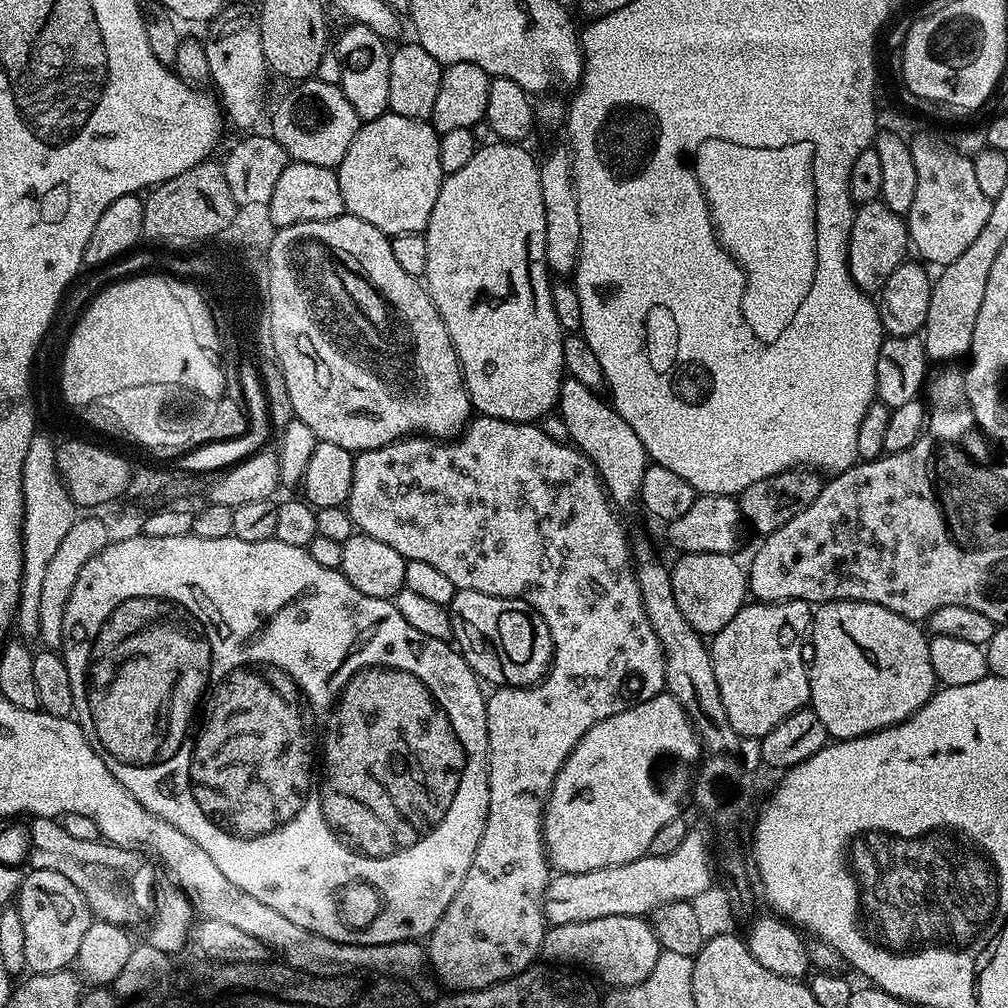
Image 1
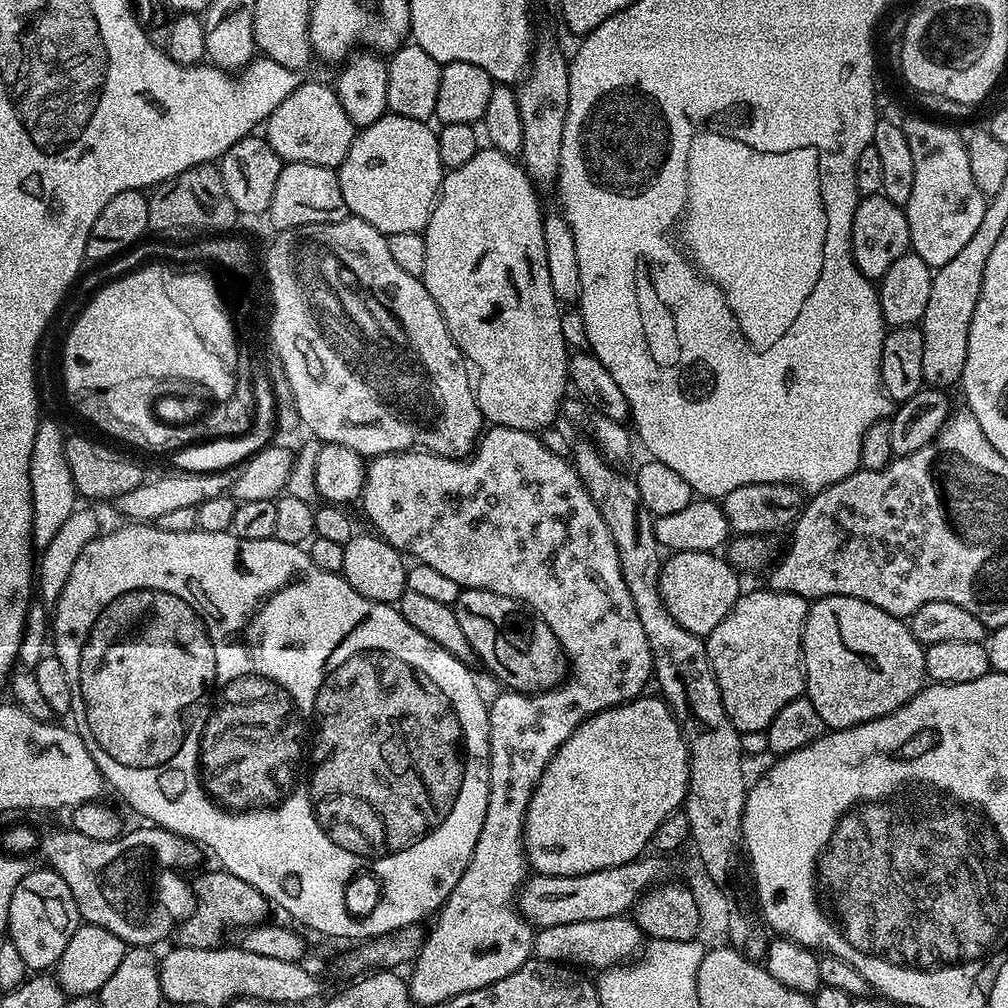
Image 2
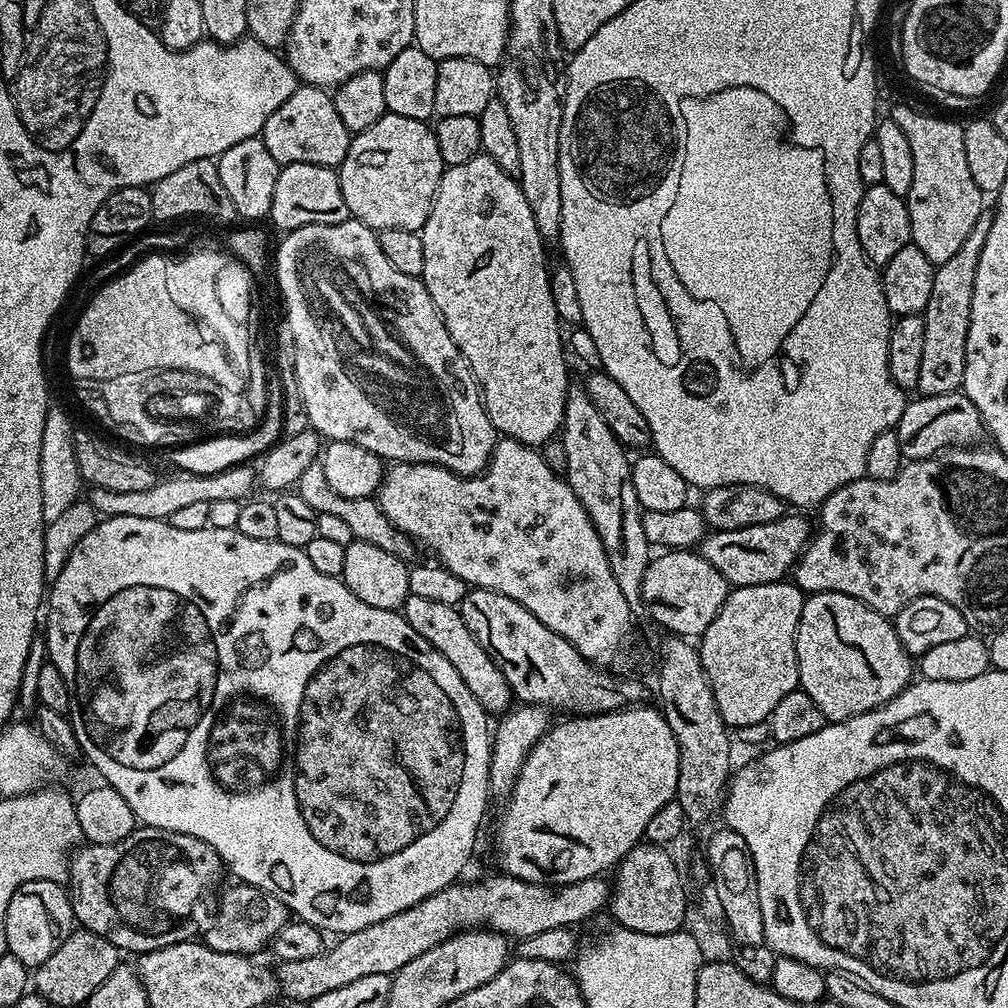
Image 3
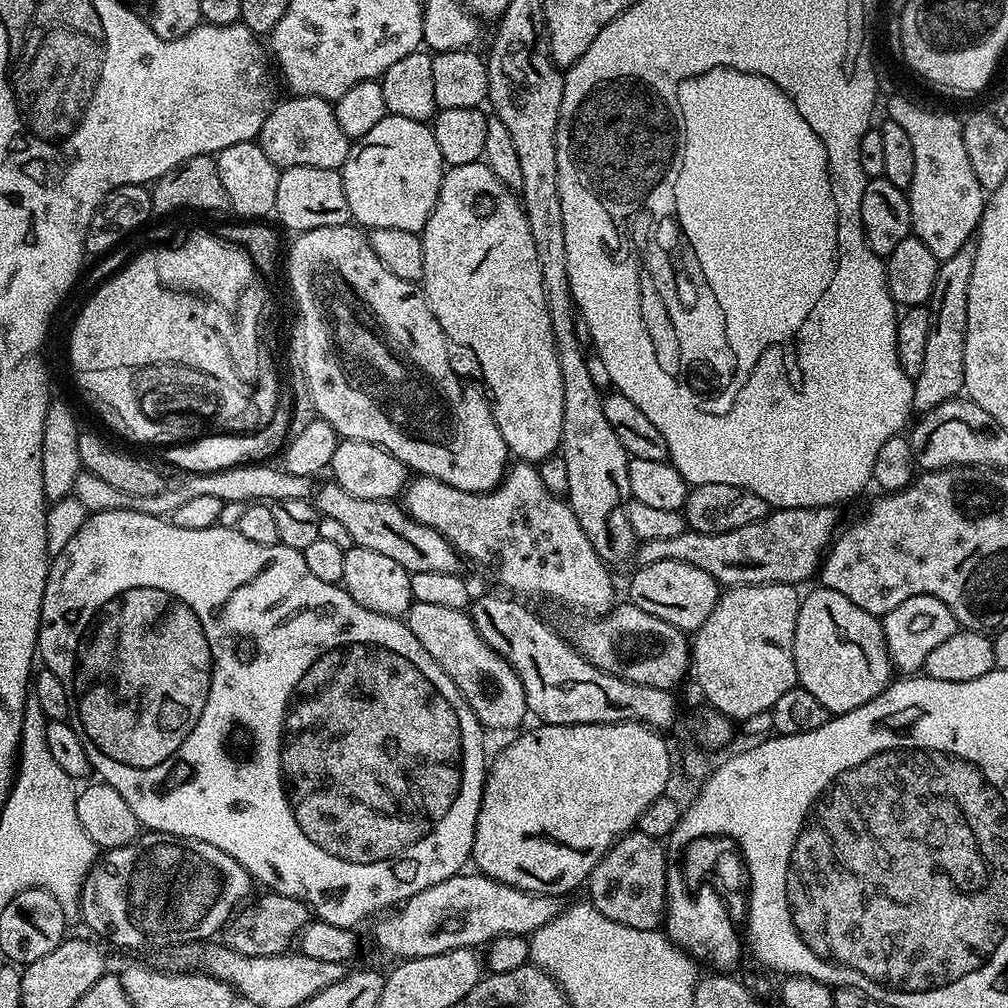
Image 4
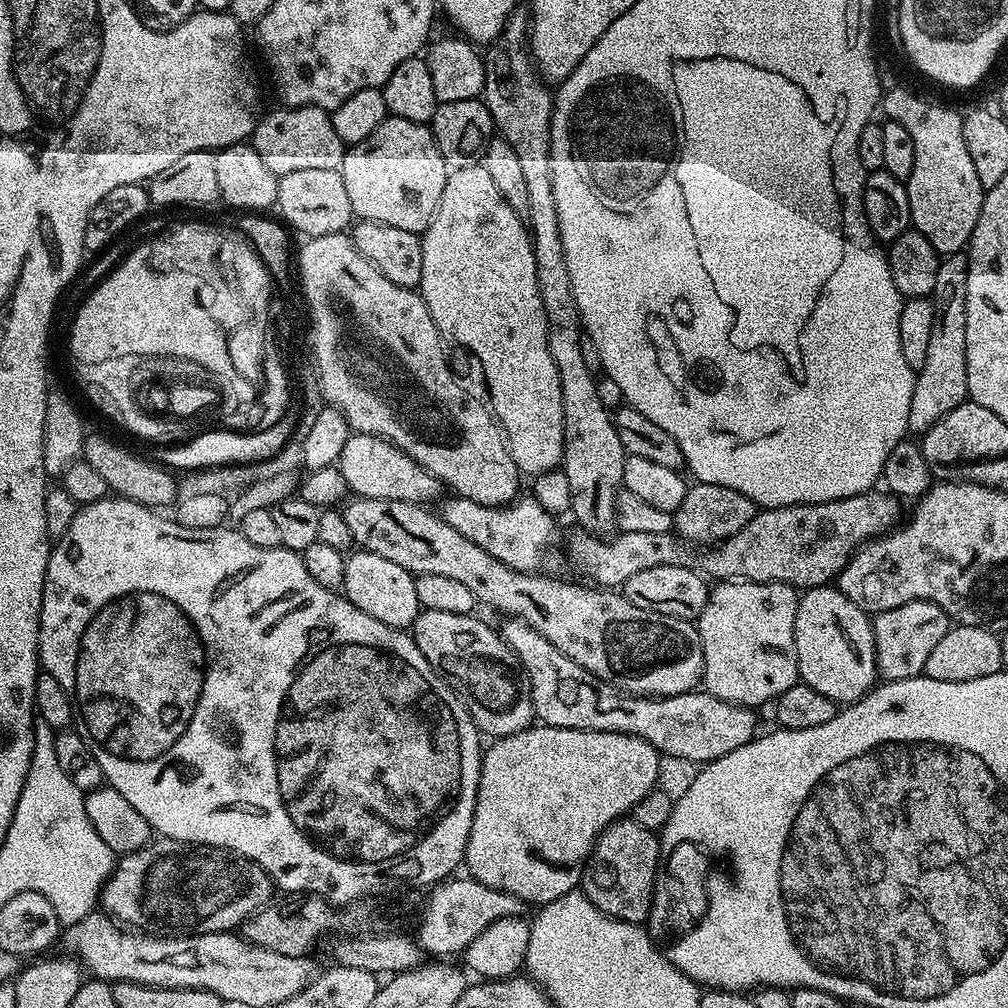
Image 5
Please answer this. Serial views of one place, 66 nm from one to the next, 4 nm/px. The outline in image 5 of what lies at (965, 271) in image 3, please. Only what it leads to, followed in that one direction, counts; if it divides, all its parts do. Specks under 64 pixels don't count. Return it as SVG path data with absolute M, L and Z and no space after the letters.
M945 263L944 268L938 274L938 282L934 289L934 295L937 304L941 306L952 305L946 308L946 311L941 315L940 321L936 324L934 338L930 342L930 354L926 358L926 366L918 369L916 385L914 386L914 398L910 402L910 418L906 422L906 430L909 437L919 438L918 436L923 435L926 440L931 439L949 417L960 412L969 403L968 343L966 342L966 314L964 313L965 290L966 282L964 281L963 263Z

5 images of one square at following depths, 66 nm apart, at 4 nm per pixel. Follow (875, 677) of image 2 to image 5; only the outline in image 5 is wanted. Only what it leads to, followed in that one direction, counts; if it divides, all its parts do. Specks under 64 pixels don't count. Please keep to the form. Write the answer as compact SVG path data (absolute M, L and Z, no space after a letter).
M833 586L830 588L815 588L814 590L810 590L809 592L799 593L796 597L796 609L794 610L794 650L796 651L796 657L798 658L798 666L800 667L800 678L803 683L809 684L810 686L814 686L818 690L824 690L828 695L834 695L839 698L849 698L848 696L856 696L859 697L864 687L867 686L868 680L870 684L870 677L873 675L873 652L872 652L872 635L870 634L870 630L868 629L868 621L869 617L866 615L865 609L862 609L856 605L850 598L846 596L846 594L840 592L838 587Z

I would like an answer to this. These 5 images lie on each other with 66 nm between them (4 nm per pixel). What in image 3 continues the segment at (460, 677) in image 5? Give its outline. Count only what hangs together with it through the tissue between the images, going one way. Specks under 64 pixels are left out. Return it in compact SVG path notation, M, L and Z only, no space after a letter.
M410 594L404 600L402 614L406 622L410 622L410 626L414 626L414 630L418 630L418 634L422 634L422 638L426 638L426 642L430 642L430 646L434 646L434 650L438 650L438 654L442 654L442 658L446 658L450 666L454 666L454 670L458 670L462 682L470 686L470 694L478 698L485 712L504 714L513 707L512 687L487 650L478 642L478 638L470 634L470 626L466 626L459 607L442 602L426 602L426 598Z

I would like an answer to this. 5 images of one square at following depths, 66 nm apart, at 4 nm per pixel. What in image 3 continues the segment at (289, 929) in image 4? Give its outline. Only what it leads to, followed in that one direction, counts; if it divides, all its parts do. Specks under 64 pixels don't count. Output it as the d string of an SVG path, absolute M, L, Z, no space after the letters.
M232 882L219 893L216 905L216 917L212 925L202 934L203 943L210 950L218 950L222 954L239 954L239 956L255 957L271 945L272 940L282 926L286 926L290 913L282 901L274 898L274 894L255 888L253 884Z

